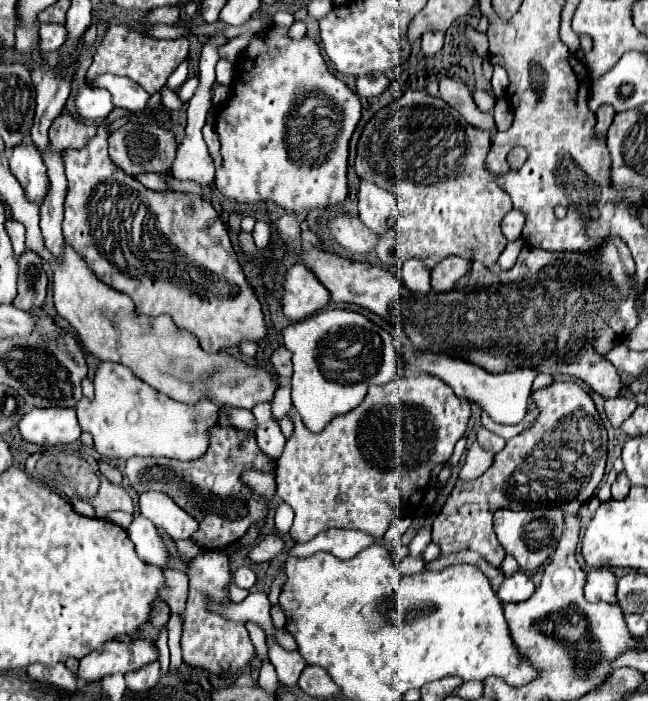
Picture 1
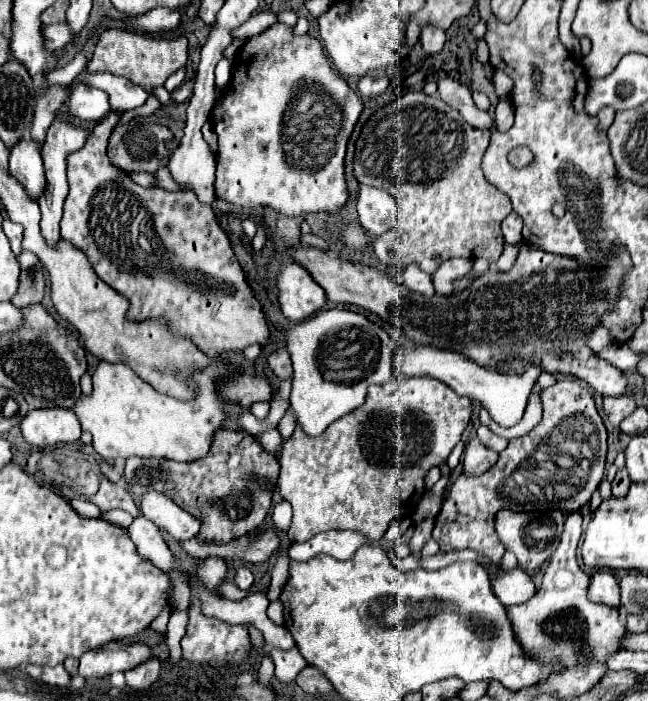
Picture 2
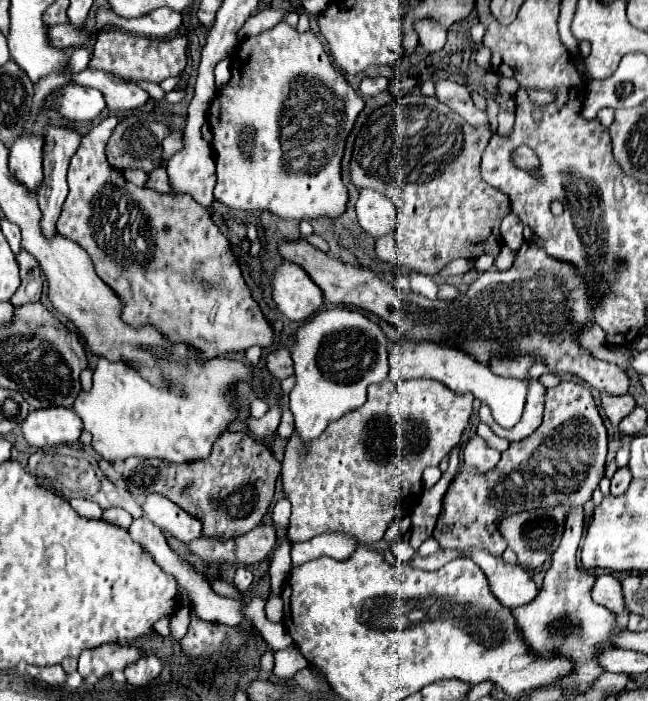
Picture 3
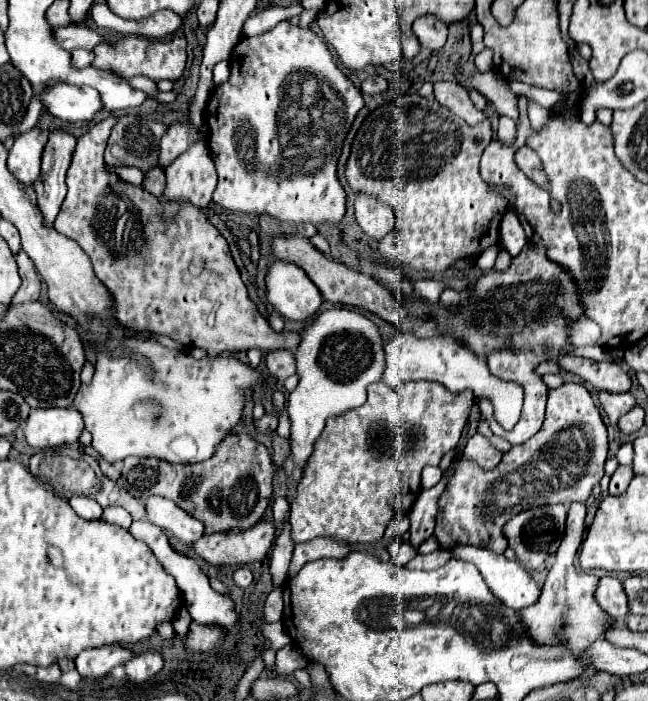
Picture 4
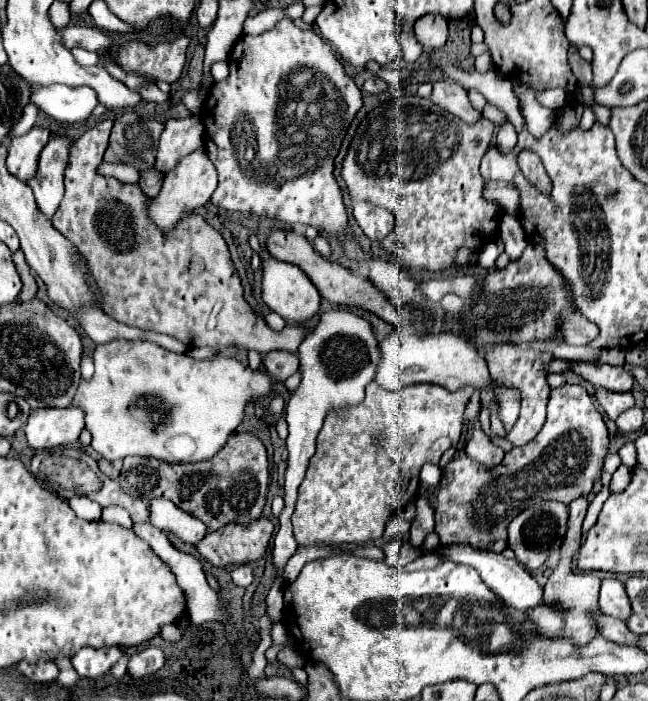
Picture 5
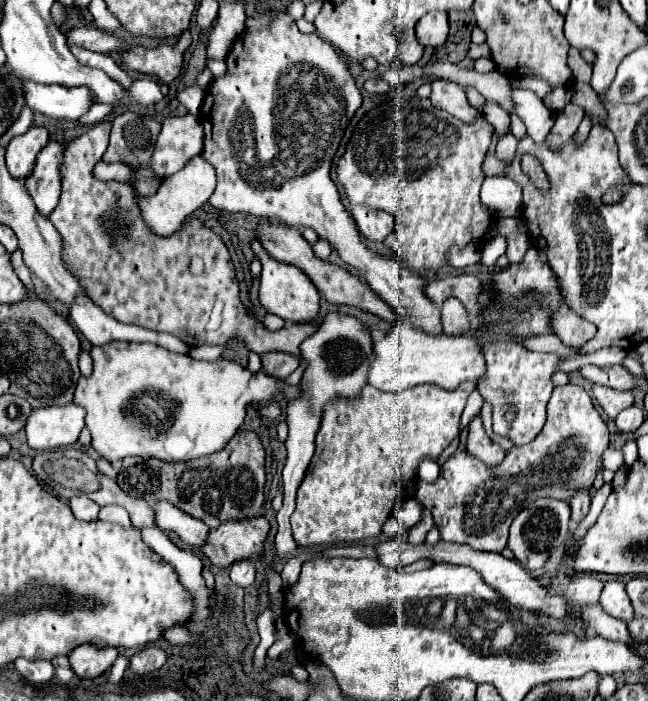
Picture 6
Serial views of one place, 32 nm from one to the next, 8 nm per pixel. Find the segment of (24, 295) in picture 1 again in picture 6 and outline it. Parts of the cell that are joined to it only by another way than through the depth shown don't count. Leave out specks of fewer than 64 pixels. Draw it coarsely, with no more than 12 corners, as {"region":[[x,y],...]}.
{"region":[[20,250],[12,252],[10,264],[16,276],[30,288],[30,272]]}

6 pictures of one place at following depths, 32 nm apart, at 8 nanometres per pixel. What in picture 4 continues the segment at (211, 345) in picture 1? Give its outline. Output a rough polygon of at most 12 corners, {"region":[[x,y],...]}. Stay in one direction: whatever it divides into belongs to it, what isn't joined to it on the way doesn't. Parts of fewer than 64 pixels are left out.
{"region":[[80,136],[54,228],[136,330],[210,356],[294,352],[200,208],[104,170]]}

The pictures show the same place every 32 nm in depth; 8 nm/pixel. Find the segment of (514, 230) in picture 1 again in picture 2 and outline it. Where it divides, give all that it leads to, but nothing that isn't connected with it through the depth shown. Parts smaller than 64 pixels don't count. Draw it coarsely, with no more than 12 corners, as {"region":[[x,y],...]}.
{"region":[[516,212],[502,220],[506,244],[522,244],[522,220]]}

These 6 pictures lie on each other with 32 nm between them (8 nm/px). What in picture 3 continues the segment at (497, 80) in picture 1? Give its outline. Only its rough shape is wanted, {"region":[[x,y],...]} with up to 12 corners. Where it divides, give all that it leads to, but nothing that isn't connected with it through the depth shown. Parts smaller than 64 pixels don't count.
{"region":[[500,74],[500,92],[513,96],[520,88],[514,78]]}

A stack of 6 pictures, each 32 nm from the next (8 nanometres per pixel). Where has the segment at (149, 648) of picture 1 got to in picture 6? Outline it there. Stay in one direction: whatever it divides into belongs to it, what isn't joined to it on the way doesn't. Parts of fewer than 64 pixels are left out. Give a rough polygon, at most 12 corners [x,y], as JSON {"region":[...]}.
{"region":[[80,644],[68,654],[78,678],[96,678],[114,664],[116,648]]}

